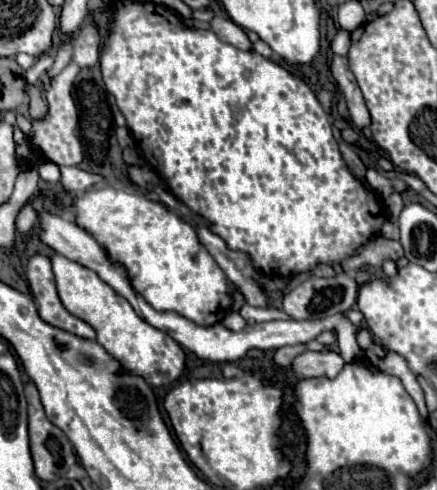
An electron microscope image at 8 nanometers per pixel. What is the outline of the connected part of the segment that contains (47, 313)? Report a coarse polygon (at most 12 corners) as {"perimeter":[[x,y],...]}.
{"perimeter":[[33,255],[25,269],[39,315],[53,327],[95,339],[55,289],[51,261]]}

